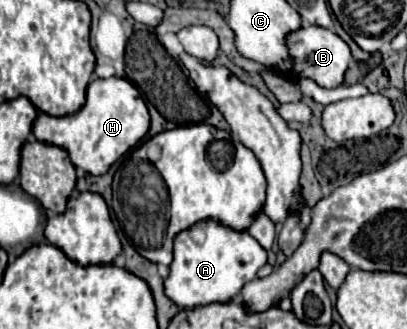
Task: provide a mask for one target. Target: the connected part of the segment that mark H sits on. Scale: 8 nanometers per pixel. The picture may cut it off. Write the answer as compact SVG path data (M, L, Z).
M119 76L91 80L87 86L87 102L83 104L83 108L79 112L69 114L69 116L59 116L59 118L39 112L33 122L33 134L37 140L41 140L45 144L55 144L55 146L67 150L71 156L71 162L89 174L107 172L107 168L115 160L119 160L119 156L123 156L123 152L127 152L129 148L133 148L135 144L141 142L141 138L147 134L147 130L149 130L149 110L143 102L139 90L129 80L119 78Z

